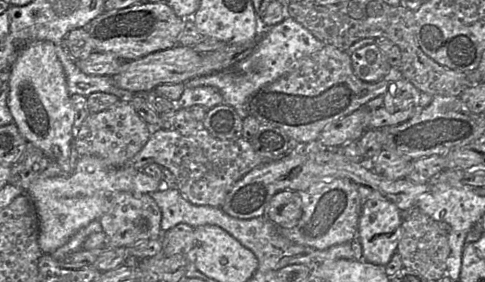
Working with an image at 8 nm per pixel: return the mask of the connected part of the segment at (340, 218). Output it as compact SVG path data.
M338 178L314 183L308 189L297 193L302 201L302 217L292 228L279 228L282 236L295 244L317 250L351 242L357 236L362 199L354 183Z

